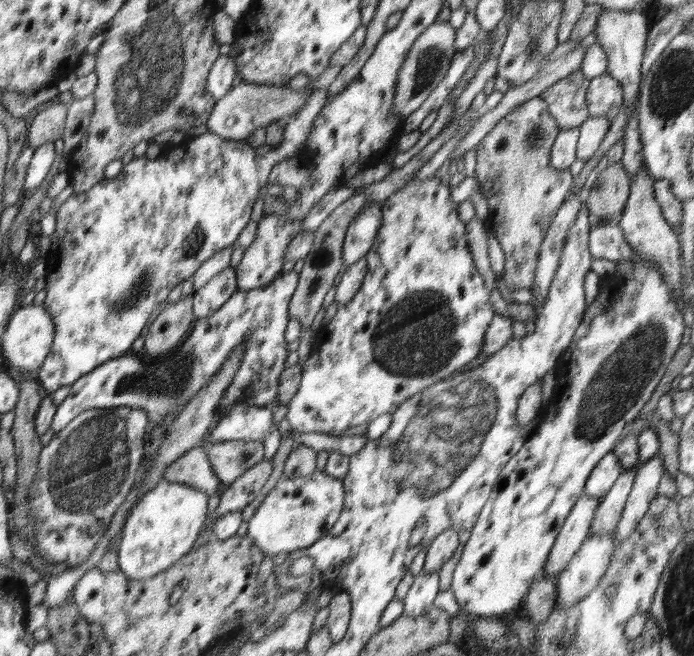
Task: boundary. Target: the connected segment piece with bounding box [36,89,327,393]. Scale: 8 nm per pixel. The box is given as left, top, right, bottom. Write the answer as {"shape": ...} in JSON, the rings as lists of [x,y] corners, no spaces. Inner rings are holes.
{"shape":[[[318,89],[315,94],[312,93],[306,99],[306,104],[298,112],[289,116],[284,127],[283,139],[276,148],[271,148],[267,143],[259,147],[252,147],[248,145],[247,139],[237,141],[206,131],[202,135],[188,137],[177,150],[170,153],[166,158],[146,159],[143,155],[142,157],[132,159],[128,164],[124,165],[119,175],[113,178],[104,178],[98,184],[95,184],[90,191],[86,192],[85,195],[78,195],[79,200],[83,200],[82,204],[62,204],[62,208],[56,212],[56,229],[50,236],[50,251],[55,251],[56,259],[47,261],[47,279],[44,288],[47,293],[43,303],[54,321],[54,338],[46,360],[36,371],[37,378],[40,379],[40,384],[43,384],[46,392],[53,393],[58,388],[62,388],[62,386],[70,386],[84,375],[94,371],[95,368],[98,368],[107,360],[131,353],[132,343],[142,334],[142,330],[146,328],[148,318],[150,318],[150,313],[153,309],[160,302],[167,300],[169,292],[179,282],[191,278],[203,262],[216,255],[216,252],[231,246],[237,240],[240,232],[244,230],[244,227],[250,220],[252,206],[254,206],[258,194],[263,192],[262,186],[267,184],[268,175],[272,172],[272,168],[284,159],[296,156],[297,152],[304,146],[305,140],[309,137],[314,120],[322,111],[326,101],[327,89]]]}

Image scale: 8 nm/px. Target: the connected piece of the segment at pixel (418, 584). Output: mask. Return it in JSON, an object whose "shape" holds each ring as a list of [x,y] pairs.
{"shape":[[[419,572],[410,584],[407,596],[402,599],[403,614],[416,618],[433,607],[434,599],[440,593],[440,579],[437,572]]]}

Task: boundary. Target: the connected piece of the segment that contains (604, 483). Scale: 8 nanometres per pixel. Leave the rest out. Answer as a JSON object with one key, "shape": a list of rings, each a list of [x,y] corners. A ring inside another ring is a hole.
{"shape":[[[613,452],[606,454],[590,472],[582,495],[602,498],[612,488],[614,482],[623,474],[624,468]]]}

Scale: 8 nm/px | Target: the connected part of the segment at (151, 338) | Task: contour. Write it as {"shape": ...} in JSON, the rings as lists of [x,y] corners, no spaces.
{"shape":[[[192,295],[169,303],[148,326],[143,349],[154,357],[170,352],[185,339],[195,321]]]}

